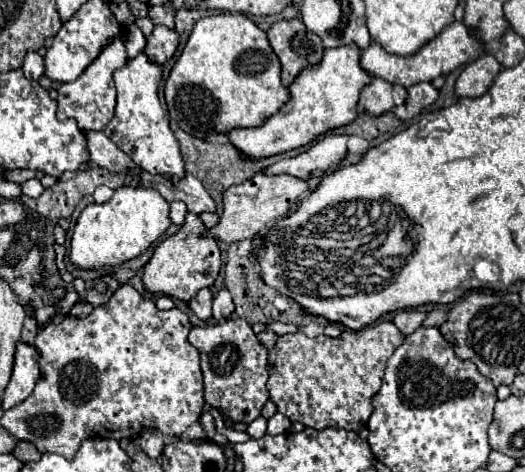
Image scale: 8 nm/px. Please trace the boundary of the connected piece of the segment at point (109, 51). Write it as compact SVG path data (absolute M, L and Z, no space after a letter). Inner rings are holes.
M113 38L107 46L101 48L99 56L85 68L85 72L75 82L61 84L59 98L57 98L59 102L57 118L61 122L73 118L81 130L103 130L115 112L115 84L111 76L125 62L127 62L125 44L121 38Z

